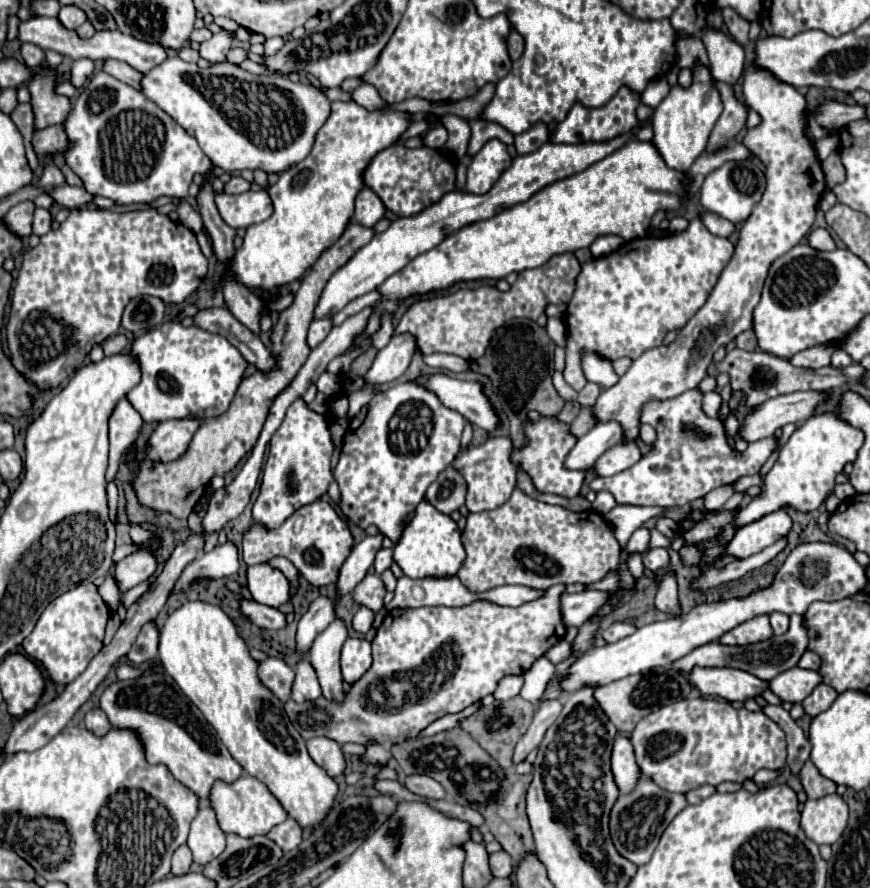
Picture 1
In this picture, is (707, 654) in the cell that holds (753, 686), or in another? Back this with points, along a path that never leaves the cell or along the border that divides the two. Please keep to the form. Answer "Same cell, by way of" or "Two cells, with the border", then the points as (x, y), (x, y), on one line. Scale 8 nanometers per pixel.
Two cells, with the border (685, 676), (690, 674), (693, 668), (727, 667), (744, 670), (758, 676), (761, 680), (769, 681)

